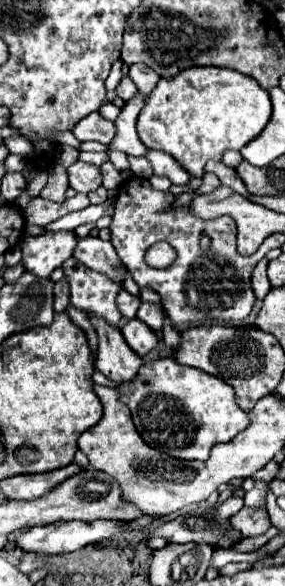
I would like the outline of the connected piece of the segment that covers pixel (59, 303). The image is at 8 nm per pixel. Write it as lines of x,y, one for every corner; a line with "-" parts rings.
60,279
60,281
54,285
54,311
56,311
56,313
66,311
68,305
70,305
68,281
66,281
66,279

